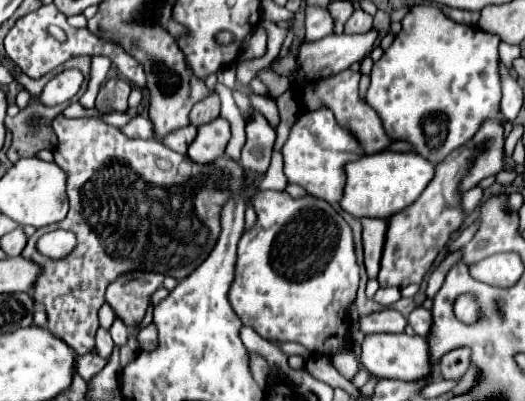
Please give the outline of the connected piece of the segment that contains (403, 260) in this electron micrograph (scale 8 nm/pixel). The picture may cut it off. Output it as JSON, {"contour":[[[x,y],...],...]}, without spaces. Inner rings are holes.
{"contour":[[[483,121],[481,129],[475,133],[471,141],[449,153],[449,157],[435,167],[433,181],[421,197],[387,219],[387,241],[381,259],[379,285],[381,287],[407,287],[411,283],[421,283],[429,267],[433,265],[439,251],[443,251],[449,243],[449,237],[463,223],[465,215],[461,213],[459,201],[461,195],[473,189],[483,177],[499,173],[503,169],[503,125],[501,121]]]}

